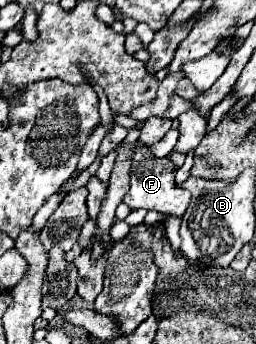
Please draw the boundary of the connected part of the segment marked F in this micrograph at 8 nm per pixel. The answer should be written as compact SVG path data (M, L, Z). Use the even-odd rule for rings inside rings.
M137 145L131 155L131 181L123 199L131 209L155 209L169 215L183 215L189 205L189 191L175 183L175 165L169 157L155 157L149 145Z

